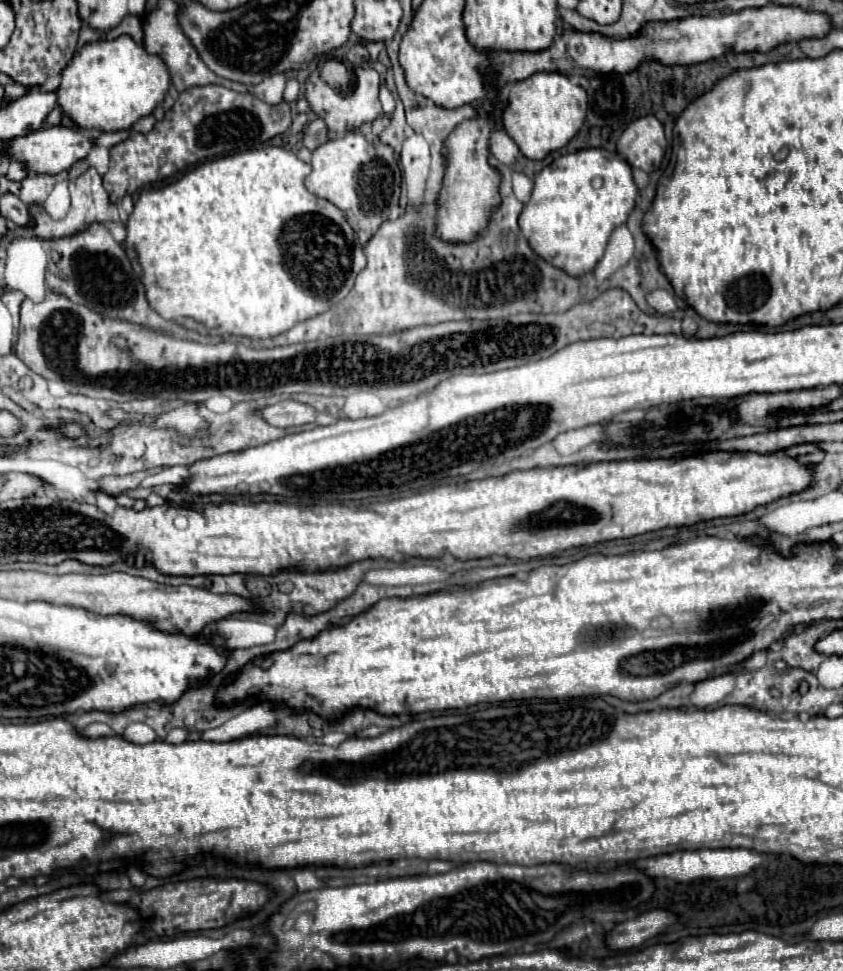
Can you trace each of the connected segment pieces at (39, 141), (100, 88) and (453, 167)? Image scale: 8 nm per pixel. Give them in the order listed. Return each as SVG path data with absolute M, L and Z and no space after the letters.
M52 126L46 130L36 130L36 132L30 132L26 136L14 138L12 144L6 146L6 150L12 158L24 162L24 166L30 172L58 174L58 172L70 170L72 164L76 164L78 160L84 160L92 152L94 146L96 146L96 140L90 136L84 136L80 130L64 128L64 126Z
M130 36L116 40L98 40L84 44L70 66L62 70L62 80L56 90L58 106L84 130L114 132L132 128L132 124L154 112L168 92L170 76L158 56L148 54Z
M484 112L478 118L466 120L454 128L454 132L446 138L444 156L446 156L446 176L440 192L438 206L438 236L450 242L470 242L484 228L490 214L500 204L498 170L488 164L488 138L490 138L492 122Z

